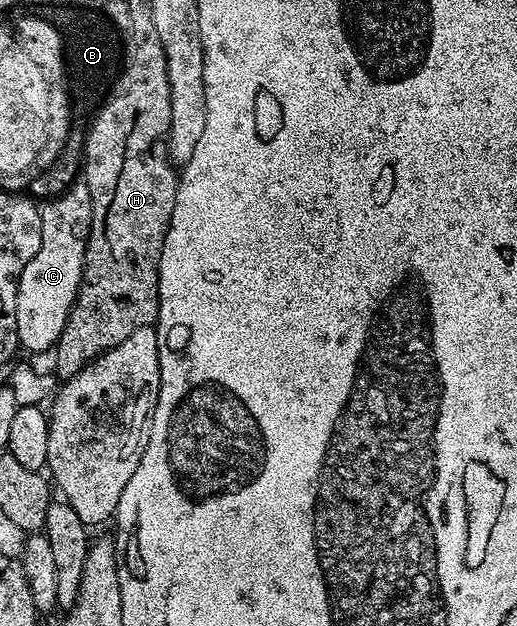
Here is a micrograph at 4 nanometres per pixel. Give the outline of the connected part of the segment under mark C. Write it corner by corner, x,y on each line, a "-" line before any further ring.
77,181
40,207
42,245
22,269
16,294
16,324
20,346
25,352
50,351
62,337
66,321
76,304
80,281
84,278
84,250
92,228
90,189

